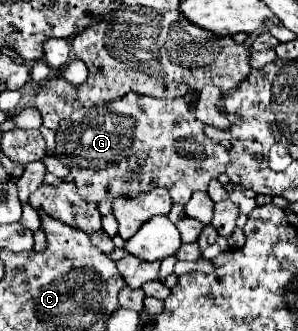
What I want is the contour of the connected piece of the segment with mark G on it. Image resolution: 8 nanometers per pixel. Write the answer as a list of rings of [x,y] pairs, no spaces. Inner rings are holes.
[[[127,93],[109,103],[101,103],[93,113],[83,113],[77,109],[59,123],[59,129],[55,133],[55,155],[63,165],[67,165],[79,193],[85,199],[91,199],[91,203],[99,203],[103,199],[111,201],[121,195],[133,197],[153,187],[165,187],[169,189],[175,203],[185,205],[195,191],[207,191],[209,181],[225,173],[225,167],[229,163],[227,149],[203,133],[205,125],[195,117],[189,105],[191,95],[177,99],[157,99],[139,93]]]

